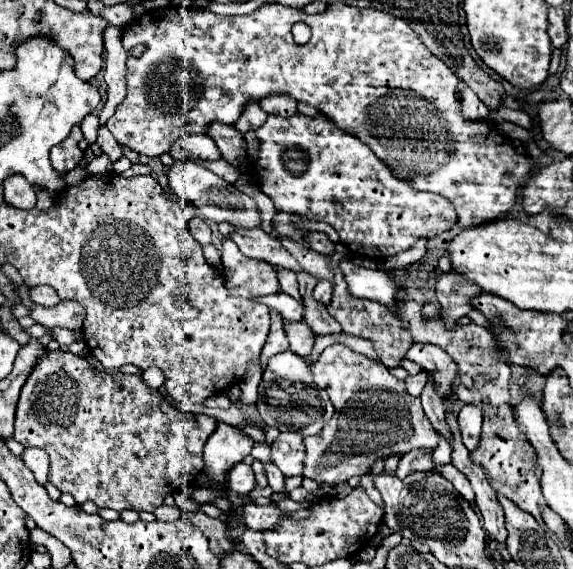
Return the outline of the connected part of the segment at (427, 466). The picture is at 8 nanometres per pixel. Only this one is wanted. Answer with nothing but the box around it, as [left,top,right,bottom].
[395,449,435,479]

